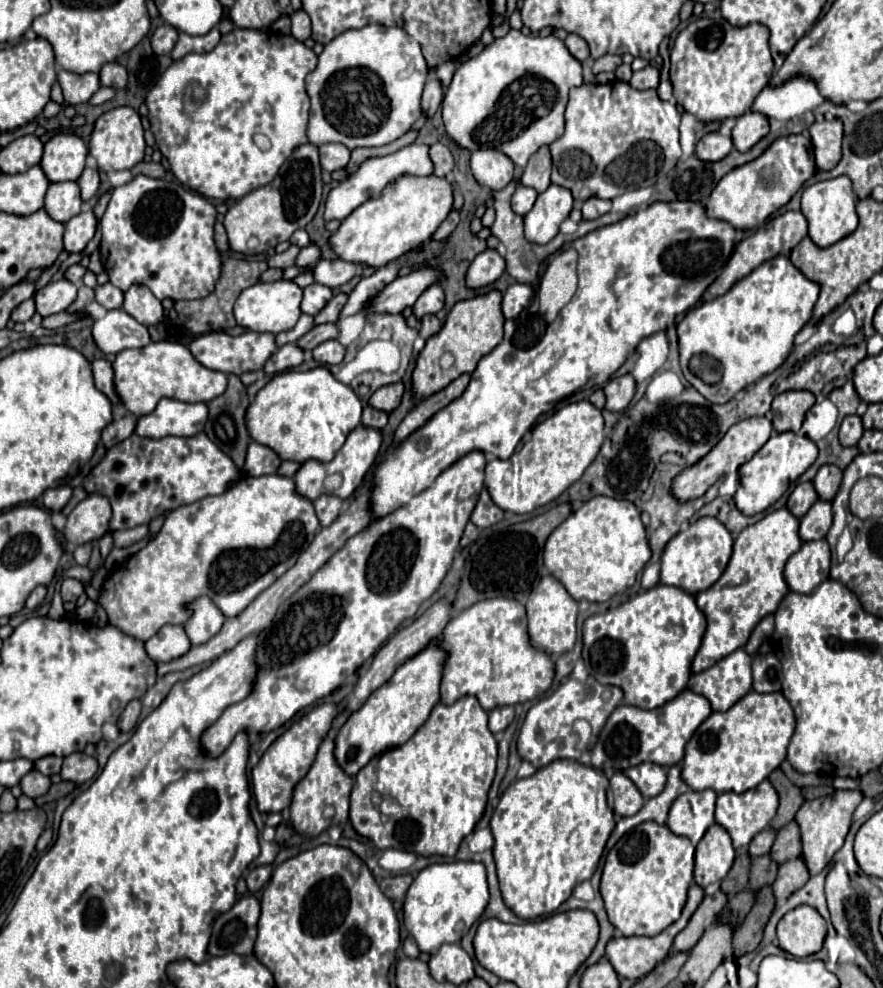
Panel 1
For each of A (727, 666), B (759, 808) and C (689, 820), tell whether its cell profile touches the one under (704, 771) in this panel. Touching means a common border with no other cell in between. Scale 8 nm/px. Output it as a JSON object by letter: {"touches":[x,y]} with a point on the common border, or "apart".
{"A":{"touches":[733,704]},"B":{"touches":[744,790]},"C":{"touches":[705,788]}}

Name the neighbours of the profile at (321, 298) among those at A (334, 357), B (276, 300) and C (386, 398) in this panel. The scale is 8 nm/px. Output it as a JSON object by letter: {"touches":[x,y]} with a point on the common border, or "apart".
{"A":"apart","B":{"touches":[300,302]},"C":"apart"}

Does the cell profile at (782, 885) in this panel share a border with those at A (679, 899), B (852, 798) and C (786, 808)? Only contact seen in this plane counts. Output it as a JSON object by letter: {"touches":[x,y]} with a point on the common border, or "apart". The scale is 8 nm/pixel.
{"A":"apart","B":{"touches":[806,864]},"C":"apart"}

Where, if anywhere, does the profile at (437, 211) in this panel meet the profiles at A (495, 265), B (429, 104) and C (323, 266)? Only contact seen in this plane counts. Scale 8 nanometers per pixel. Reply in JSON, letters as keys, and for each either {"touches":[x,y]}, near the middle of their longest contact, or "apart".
{"A":"apart","B":"apart","C":{"touches":[349,260]}}

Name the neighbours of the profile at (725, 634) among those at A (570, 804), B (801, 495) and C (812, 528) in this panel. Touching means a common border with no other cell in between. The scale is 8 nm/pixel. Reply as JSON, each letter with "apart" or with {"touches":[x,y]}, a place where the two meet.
{"A":"apart","B":{"touches":[792,514]},"C":{"touches":[798,531]}}

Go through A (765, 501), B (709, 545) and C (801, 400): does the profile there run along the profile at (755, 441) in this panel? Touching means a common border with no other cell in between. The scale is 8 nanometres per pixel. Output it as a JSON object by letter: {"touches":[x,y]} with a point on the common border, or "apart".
{"A":{"touches":[758,450]},"B":"apart","C":{"touches":[771,423]}}

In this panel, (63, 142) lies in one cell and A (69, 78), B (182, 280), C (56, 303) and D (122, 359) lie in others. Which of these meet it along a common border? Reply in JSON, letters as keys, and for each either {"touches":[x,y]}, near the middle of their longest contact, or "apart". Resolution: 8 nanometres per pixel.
{"A":"apart","B":"apart","C":"apart","D":"apart"}

